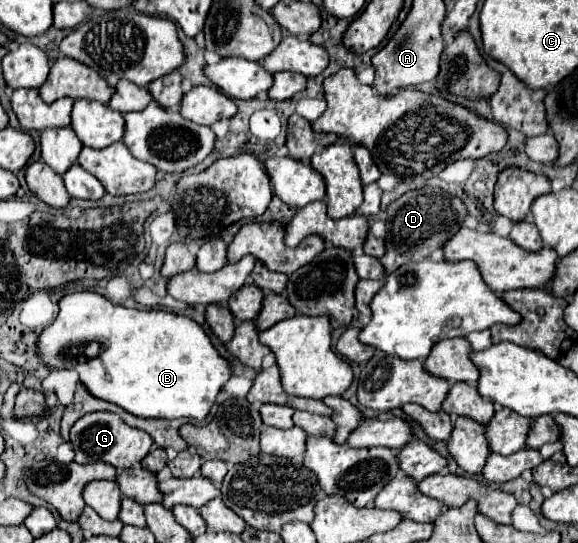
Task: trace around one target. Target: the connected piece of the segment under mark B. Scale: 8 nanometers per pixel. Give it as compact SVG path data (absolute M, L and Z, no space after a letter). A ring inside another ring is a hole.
M84 291L84 293L70 293L58 301L58 315L52 325L48 325L40 337L36 353L48 369L76 369L80 375L82 385L86 391L102 401L110 401L130 415L136 417L152 417L152 419L196 419L202 421L208 411L212 409L216 395L220 393L222 385L230 379L230 365L222 359L210 343L210 337L204 329L188 319L174 315L170 311L146 311L146 309L128 309L110 303L100 293ZM90 341L100 343L100 353L94 359L78 361L74 357L64 355L74 345L86 345Z

